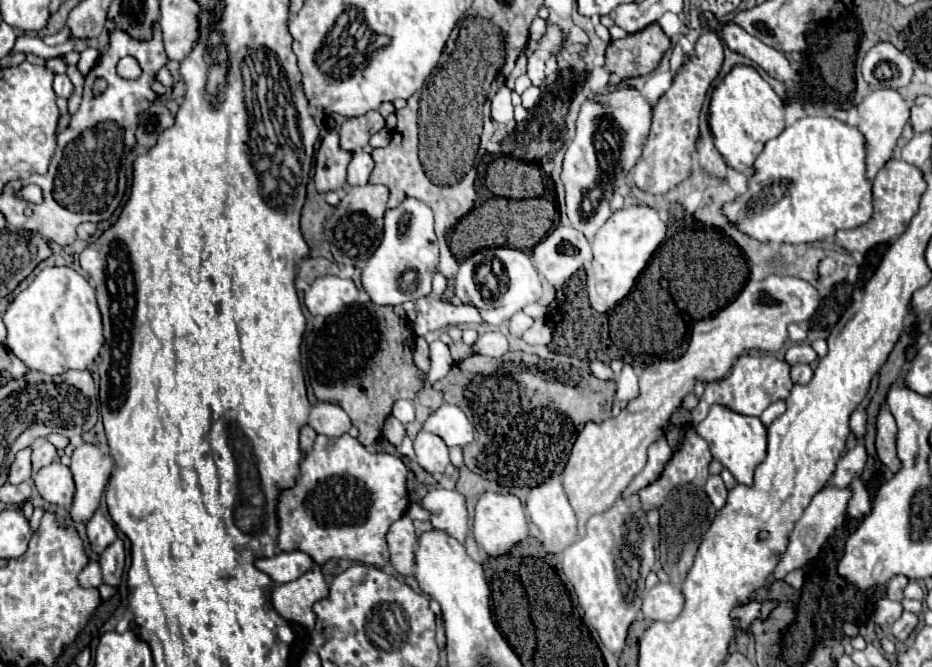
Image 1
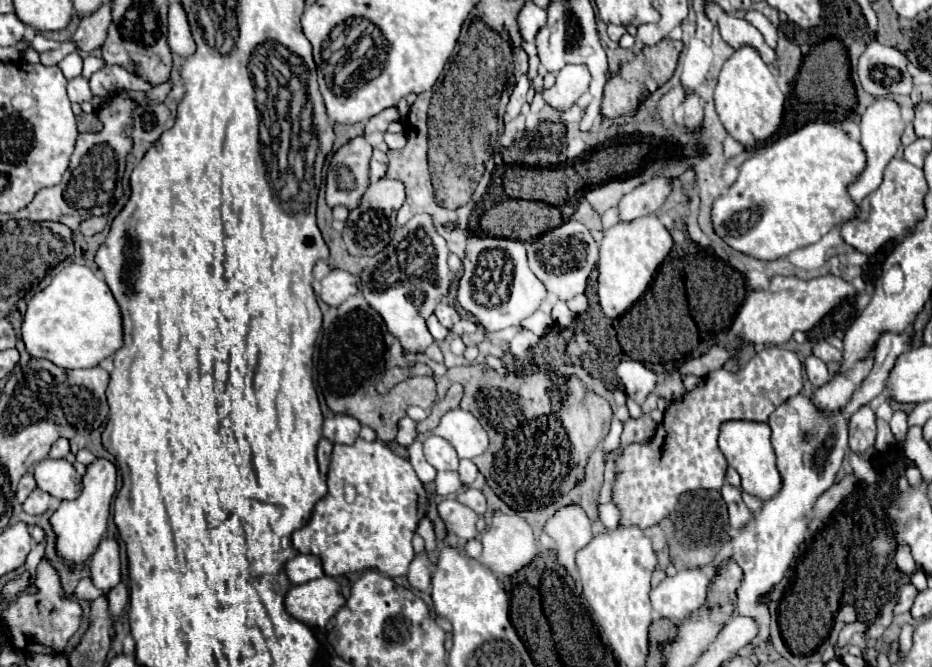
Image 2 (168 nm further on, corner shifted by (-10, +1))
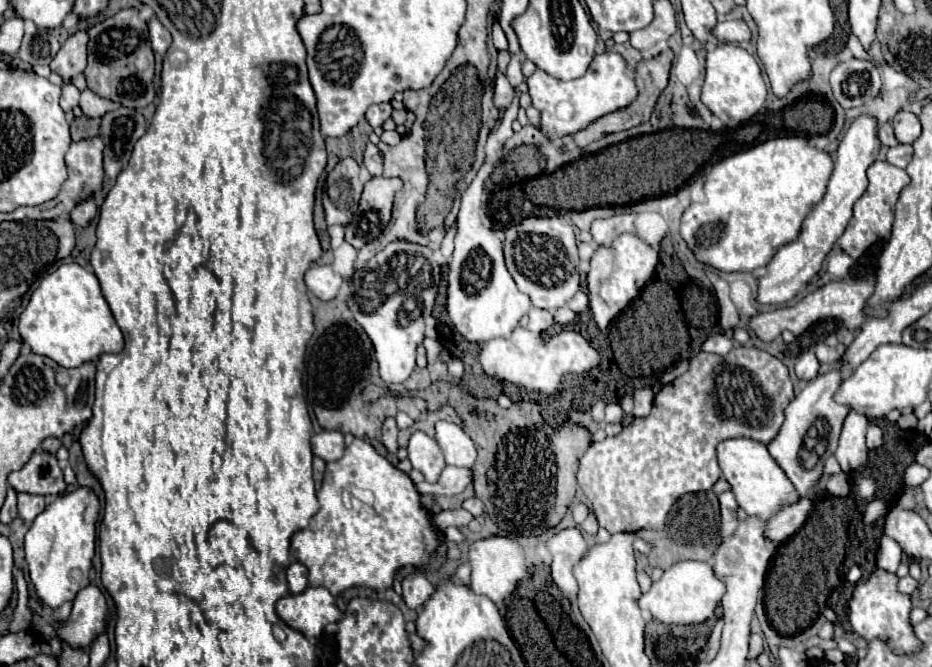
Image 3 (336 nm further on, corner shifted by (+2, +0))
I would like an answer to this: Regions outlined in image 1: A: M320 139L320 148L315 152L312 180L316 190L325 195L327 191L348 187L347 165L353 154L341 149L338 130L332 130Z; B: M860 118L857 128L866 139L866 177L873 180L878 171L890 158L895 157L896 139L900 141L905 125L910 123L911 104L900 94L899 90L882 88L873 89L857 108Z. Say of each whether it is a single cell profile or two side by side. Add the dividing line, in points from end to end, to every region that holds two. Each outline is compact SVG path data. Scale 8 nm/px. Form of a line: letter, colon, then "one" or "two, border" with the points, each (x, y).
A: one
B: one

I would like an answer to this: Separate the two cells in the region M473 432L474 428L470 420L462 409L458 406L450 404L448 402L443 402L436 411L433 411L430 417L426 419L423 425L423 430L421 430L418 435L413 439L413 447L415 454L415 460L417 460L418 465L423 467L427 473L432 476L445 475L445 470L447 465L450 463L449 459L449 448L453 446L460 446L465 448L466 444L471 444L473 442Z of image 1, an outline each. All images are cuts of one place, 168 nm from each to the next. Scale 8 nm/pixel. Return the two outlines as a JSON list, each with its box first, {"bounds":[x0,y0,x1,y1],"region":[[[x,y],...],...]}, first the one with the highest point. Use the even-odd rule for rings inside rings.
[{"bounds":[423,402,473,448],"region":[[[443,402],[432,412],[424,422],[423,430],[441,437],[449,448],[465,448],[466,444],[473,442],[472,423],[462,409],[448,402]]]},{"bounds":[413,430,450,477],"region":[[[421,430],[413,439],[413,445],[414,452],[416,452],[415,460],[420,467],[434,477],[439,476],[437,473],[441,476],[445,475],[446,467],[450,463],[449,447],[441,437]]]}]

